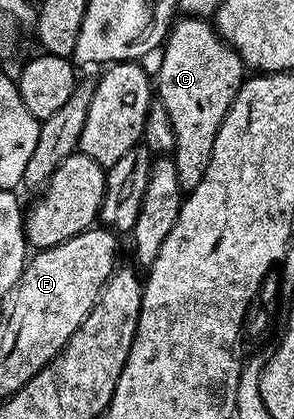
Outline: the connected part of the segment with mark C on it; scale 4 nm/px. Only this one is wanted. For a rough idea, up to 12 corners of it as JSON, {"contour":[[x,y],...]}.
{"contour":[[179,17],[156,98],[183,191],[200,184],[242,87],[238,53],[209,21]]}

